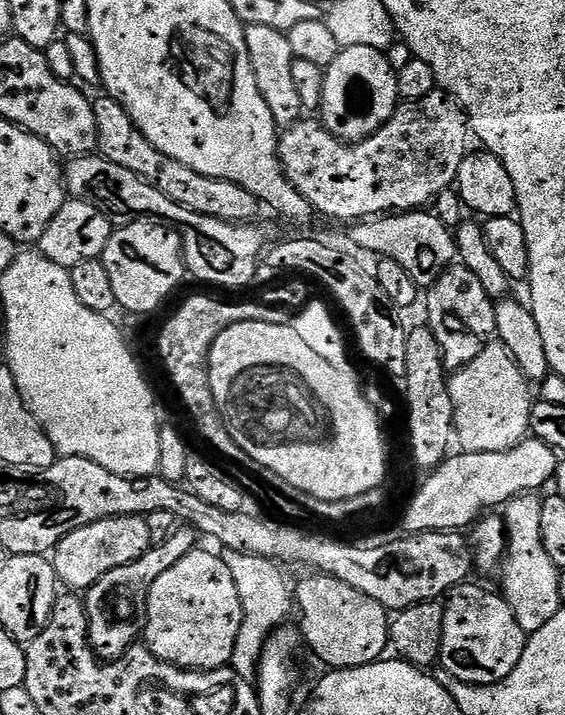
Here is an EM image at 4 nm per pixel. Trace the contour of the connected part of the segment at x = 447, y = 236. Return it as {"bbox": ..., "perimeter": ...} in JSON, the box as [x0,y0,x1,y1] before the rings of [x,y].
{"bbox":[352,210,457,290],"perimeter":[[[413,210],[386,216],[374,216],[357,223],[352,232],[356,244],[373,252],[376,258],[394,260],[406,270],[421,289],[427,290],[457,259],[456,237],[449,225],[428,210]]]}

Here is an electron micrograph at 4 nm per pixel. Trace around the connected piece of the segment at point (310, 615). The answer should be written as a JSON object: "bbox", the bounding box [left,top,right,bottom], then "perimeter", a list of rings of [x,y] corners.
{"bbox":[294,574,390,669],"perimeter":[[[310,574],[294,588],[294,604],[300,608],[299,625],[303,641],[312,647],[312,652],[328,664],[329,669],[357,668],[374,664],[390,648],[390,613],[374,598],[366,598],[358,590],[346,586],[333,576]]]}

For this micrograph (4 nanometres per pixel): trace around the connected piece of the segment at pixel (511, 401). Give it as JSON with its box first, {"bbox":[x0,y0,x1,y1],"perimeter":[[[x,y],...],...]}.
{"bbox":[448,342,534,452],"perimeter":[[[490,342],[465,368],[451,373],[448,389],[456,411],[455,439],[466,452],[501,452],[518,446],[530,436],[534,395],[530,381],[499,342]]]}

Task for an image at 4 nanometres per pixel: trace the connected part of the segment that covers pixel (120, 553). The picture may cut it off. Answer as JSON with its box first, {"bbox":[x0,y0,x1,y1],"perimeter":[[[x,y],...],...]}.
{"bbox":[50,516,152,590],"perimeter":[[[111,516],[105,520],[94,522],[90,526],[82,526],[60,539],[50,559],[56,569],[56,578],[68,590],[87,590],[92,588],[110,570],[118,570],[118,566],[126,566],[134,562],[147,548],[152,547],[150,526],[143,516]]]}

